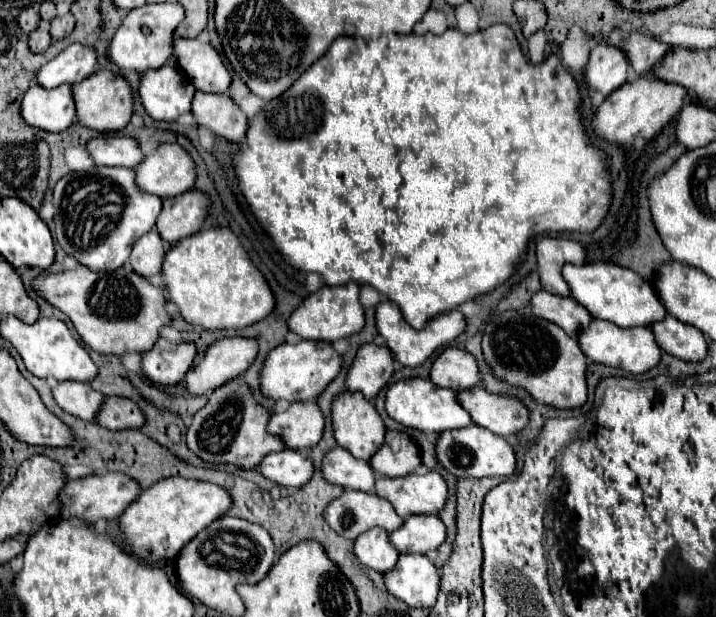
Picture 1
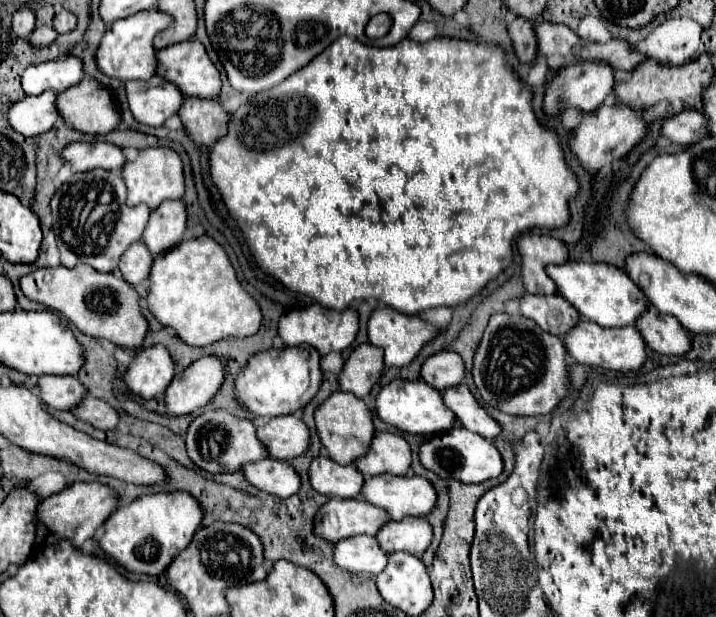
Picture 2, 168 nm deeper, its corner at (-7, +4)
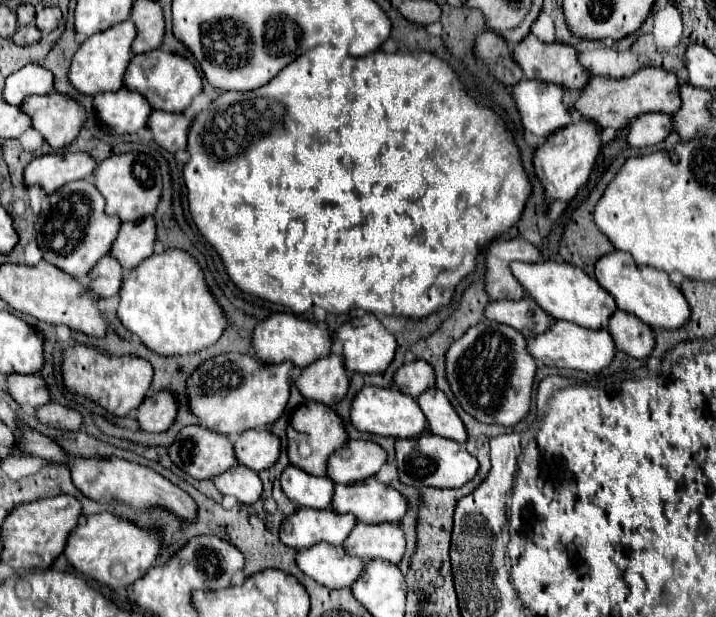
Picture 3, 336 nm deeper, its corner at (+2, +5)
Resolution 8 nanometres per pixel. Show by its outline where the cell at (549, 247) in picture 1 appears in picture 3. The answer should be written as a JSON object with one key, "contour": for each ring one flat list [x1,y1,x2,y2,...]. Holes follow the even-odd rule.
{"contour":[[524,237,492,241,486,253,486,289,492,299,524,299,526,289,512,275,510,263,542,261,540,249]]}

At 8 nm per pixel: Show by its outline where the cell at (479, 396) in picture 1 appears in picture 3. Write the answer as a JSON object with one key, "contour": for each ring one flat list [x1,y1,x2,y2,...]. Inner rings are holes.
{"contour":[[432,387,432,389,424,391,416,401,420,403,420,409,424,411,424,415,428,419,430,433,440,435,440,437,448,437,448,439,454,439,460,443,468,441,466,427,460,421,456,409,452,407,452,403,448,401,444,391]]}

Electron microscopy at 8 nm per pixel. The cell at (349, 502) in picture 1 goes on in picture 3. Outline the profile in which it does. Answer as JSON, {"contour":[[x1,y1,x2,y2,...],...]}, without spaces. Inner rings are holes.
{"contour":[[300,507,284,523,280,537,284,545,296,549,308,549,320,541,342,545,348,533,356,525,352,513,332,513,332,509,310,509]]}

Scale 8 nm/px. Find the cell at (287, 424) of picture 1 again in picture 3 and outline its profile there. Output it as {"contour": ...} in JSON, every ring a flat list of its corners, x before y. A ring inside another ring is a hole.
{"contour":[[248,429,234,441,238,463,262,471,280,457,280,439,270,429]]}

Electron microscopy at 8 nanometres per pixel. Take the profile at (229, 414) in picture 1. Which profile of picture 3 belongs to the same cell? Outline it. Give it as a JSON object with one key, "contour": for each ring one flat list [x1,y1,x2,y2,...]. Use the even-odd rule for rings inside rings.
{"contour":[[188,425,184,427,172,447,170,447,170,459,184,469,188,475,192,475,194,479,212,479,220,473,224,473,226,469,230,469,232,465,236,465,236,453,234,453,234,445,232,439,228,435,216,433,212,429,206,429,204,425]]}

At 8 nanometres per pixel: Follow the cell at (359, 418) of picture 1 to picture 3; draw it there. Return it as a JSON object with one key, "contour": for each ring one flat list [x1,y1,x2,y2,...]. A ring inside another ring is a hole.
{"contour":[[306,401,302,403,288,425,288,457,290,463,312,473,312,475,326,475,326,467,328,467,328,457,344,447,348,443,348,431,344,427,344,421,340,419,340,415,328,407,328,405,320,405,318,401]]}

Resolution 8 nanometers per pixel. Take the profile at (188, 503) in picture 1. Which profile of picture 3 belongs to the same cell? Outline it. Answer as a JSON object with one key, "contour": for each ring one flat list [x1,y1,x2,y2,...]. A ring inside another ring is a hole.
{"contour":[[104,511,88,515,86,523,78,525,72,531,64,555,78,573,96,579,102,585,118,589,118,587,130,587,134,581,138,581,154,565,160,549,162,549,162,535,158,531,148,531,144,527,138,527,132,519]]}

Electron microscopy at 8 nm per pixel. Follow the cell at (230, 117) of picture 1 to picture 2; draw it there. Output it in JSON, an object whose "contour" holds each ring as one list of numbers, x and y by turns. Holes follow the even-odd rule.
{"contour":[[185,98,177,116,183,122,185,134,197,146,211,146,217,138,227,132,229,114,221,108,217,100]]}

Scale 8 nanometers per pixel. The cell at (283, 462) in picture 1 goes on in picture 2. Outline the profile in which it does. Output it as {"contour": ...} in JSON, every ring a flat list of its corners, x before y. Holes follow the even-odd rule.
{"contour":[[271,458,253,462,253,464,245,464,241,468,241,474,245,476,245,480,251,486,255,486,271,496,277,496,277,498,289,498,301,486,299,476,289,466,289,462,279,462,279,460,271,460]]}

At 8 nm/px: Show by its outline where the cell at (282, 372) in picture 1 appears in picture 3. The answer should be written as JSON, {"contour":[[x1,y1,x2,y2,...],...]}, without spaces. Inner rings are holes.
{"contour":[[224,353,204,361,188,379,190,409,202,423,224,435,236,435,246,429,274,423,290,397,292,361,264,365,260,359,244,353]]}

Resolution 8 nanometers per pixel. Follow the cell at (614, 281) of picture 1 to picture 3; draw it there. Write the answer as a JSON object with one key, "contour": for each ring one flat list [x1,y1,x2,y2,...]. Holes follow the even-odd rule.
{"contour":[[514,261,510,269,516,275,516,279,520,279,524,289,528,289,530,299,540,303,540,307,552,313,556,319,572,321,586,329,604,329,614,311,618,309,614,295,602,289,602,285,598,285,598,281,590,277,582,267,556,261,542,261,542,263]]}

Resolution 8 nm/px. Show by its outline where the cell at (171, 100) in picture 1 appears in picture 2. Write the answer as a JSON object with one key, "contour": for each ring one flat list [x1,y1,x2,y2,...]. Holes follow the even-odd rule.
{"contour":[[157,76,139,82,127,82,125,90,133,118,153,128,163,126,167,118,175,116,185,100,173,84,165,84,165,80]]}

